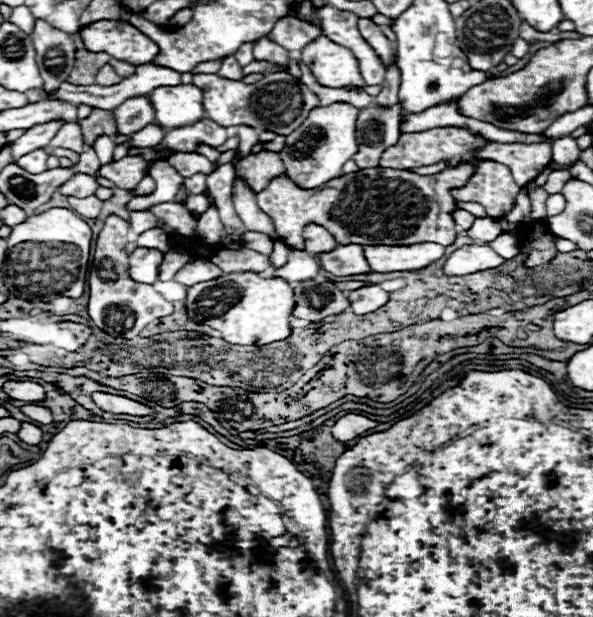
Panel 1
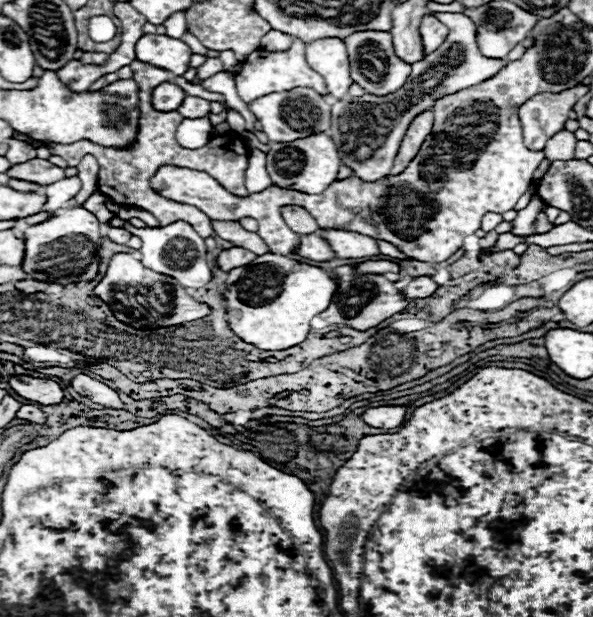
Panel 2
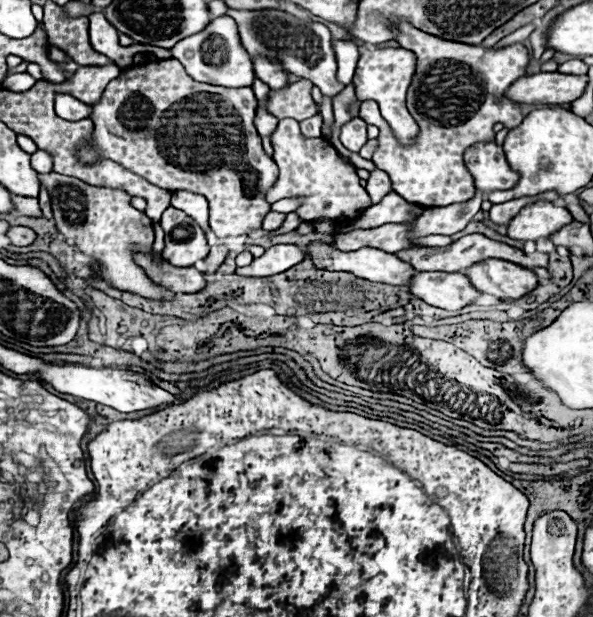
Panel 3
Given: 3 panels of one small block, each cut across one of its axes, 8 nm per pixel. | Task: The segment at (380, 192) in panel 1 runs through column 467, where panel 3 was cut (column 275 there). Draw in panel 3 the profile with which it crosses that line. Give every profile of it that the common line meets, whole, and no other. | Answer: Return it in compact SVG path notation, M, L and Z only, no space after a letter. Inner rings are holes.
M174 58L150 60L140 66L124 68L120 76L106 86L102 100L92 108L94 142L78 152L82 162L110 158L168 192L186 190L206 196L210 202L212 232L218 238L246 236L262 228L262 220L270 212L266 192L278 178L278 166L262 150L254 126L256 98L252 88L214 88L212 84L202 84L190 78L184 66Z

